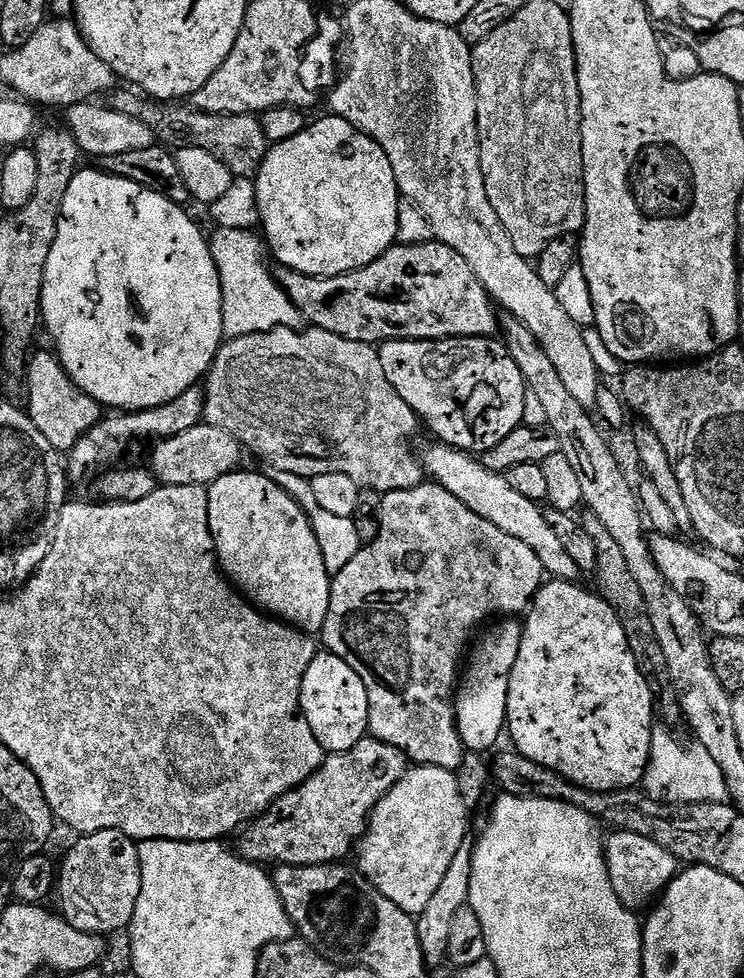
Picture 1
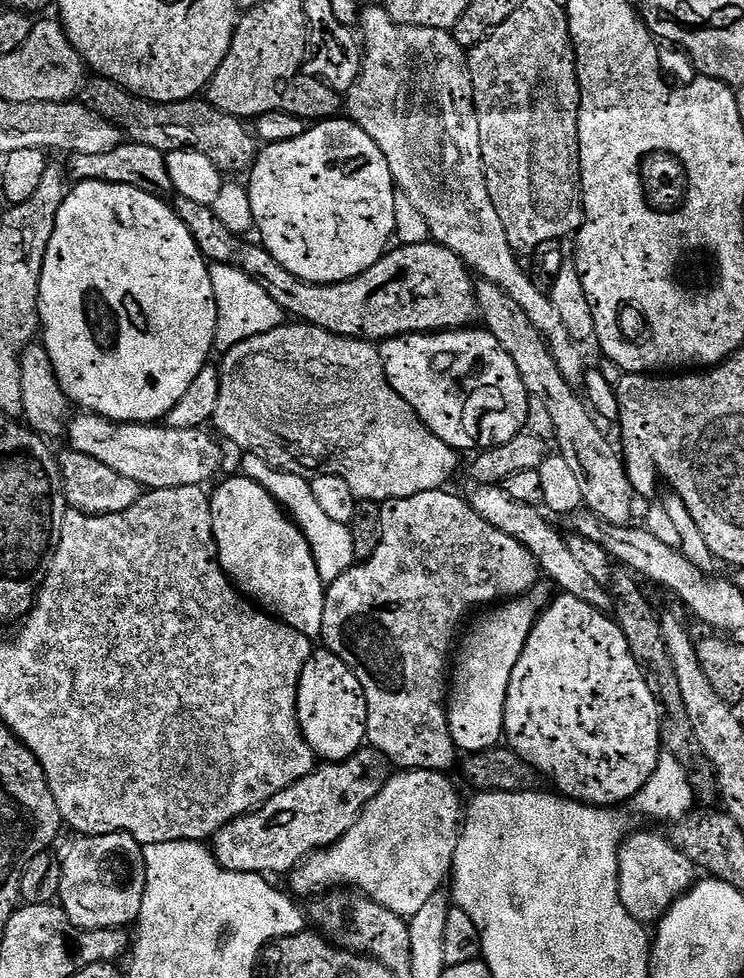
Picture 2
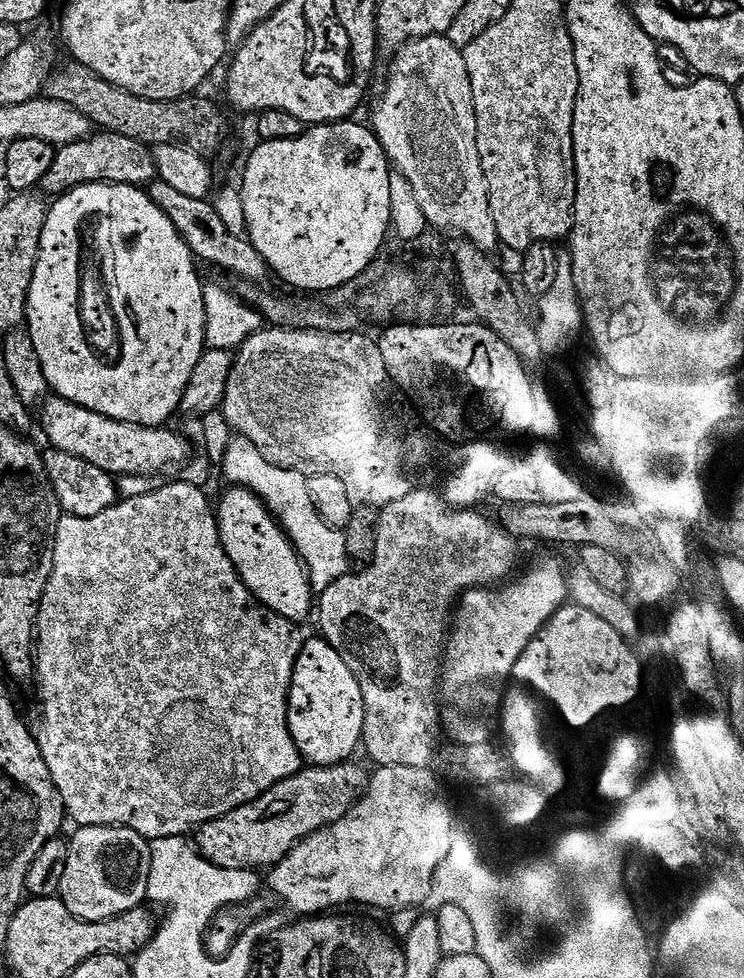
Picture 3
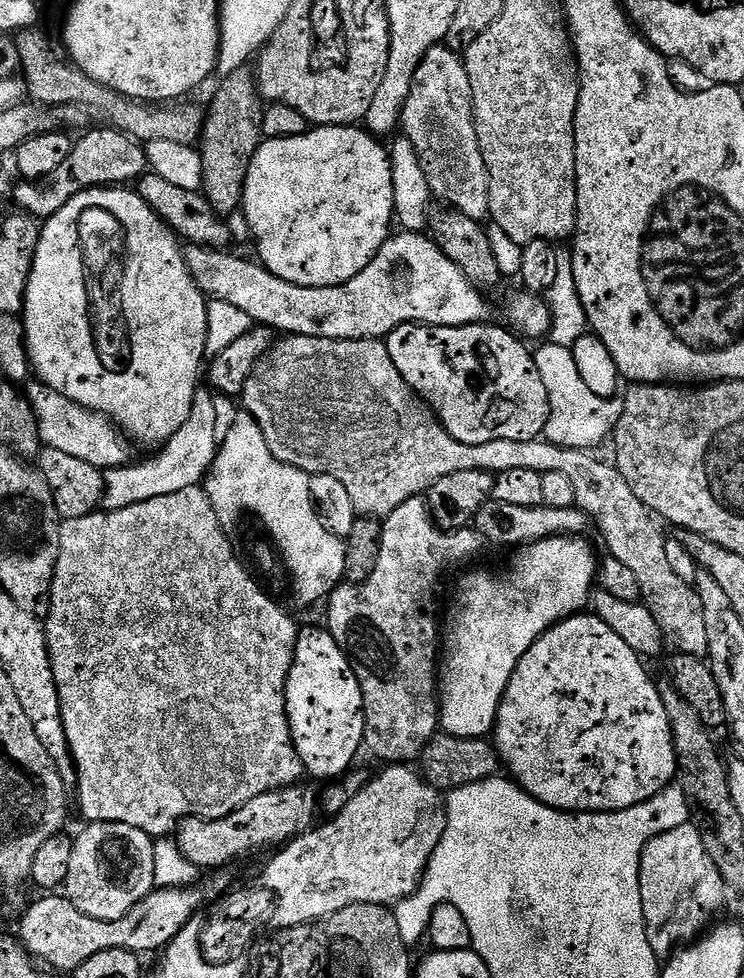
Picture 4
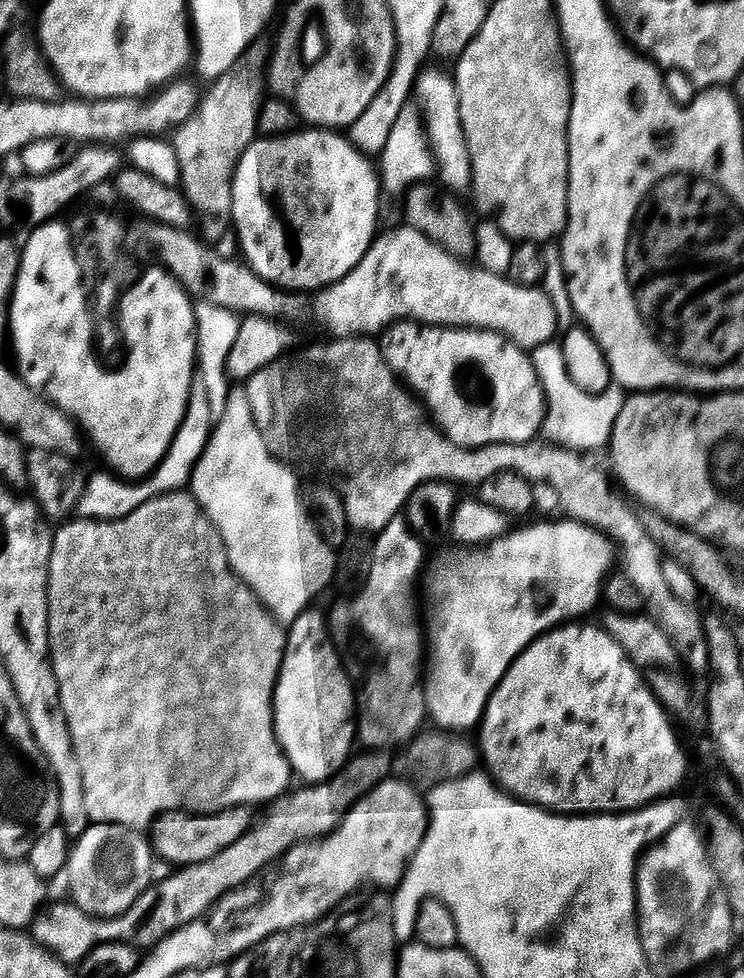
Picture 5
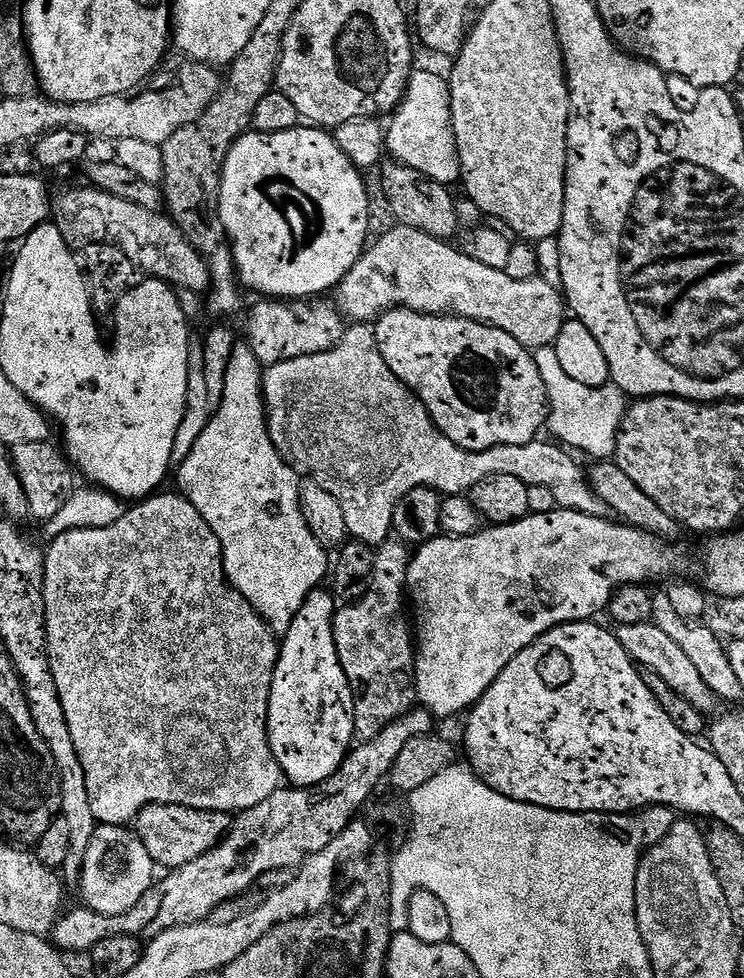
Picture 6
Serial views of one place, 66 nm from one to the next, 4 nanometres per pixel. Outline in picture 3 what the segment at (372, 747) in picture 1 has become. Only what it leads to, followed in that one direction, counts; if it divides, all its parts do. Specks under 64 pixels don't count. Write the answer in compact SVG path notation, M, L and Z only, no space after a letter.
M357 762L304 766L288 780L238 810L206 822L194 833L200 853L214 866L226 870L271 870L296 844L338 822L356 805L368 789L369 769Z

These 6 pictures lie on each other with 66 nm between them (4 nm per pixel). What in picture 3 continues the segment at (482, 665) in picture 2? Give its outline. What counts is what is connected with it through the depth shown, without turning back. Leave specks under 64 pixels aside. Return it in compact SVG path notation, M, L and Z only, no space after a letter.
M536 560L532 564L532 569L525 576L517 575L515 577L516 584L508 582L503 587L496 586L491 590L473 590L464 593L458 601L458 607L454 612L454 619L450 624L450 635L446 640L446 647L442 657L442 724L445 729L452 728L451 743L454 744L473 744L474 742L489 742L492 737L492 704L499 705L502 700L502 684L500 688L500 680L507 681L509 679L512 667L516 664L517 656L524 653L527 646L535 633L539 632L541 627L548 622L548 618L556 613L557 608L564 607L566 603L566 568L559 564L556 560Z

